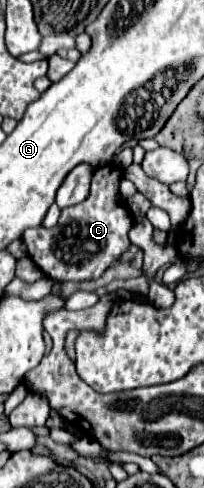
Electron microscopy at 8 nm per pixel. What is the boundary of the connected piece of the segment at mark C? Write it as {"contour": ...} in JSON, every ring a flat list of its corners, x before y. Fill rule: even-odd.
{"contour":[[106,165,94,171,90,195,74,205,64,209,60,221,52,227,28,229,22,235,28,257,54,281,90,281,98,279,114,259,118,259,130,247,128,231,132,227,132,215,128,207,116,203,118,185,122,171,116,165]]}

